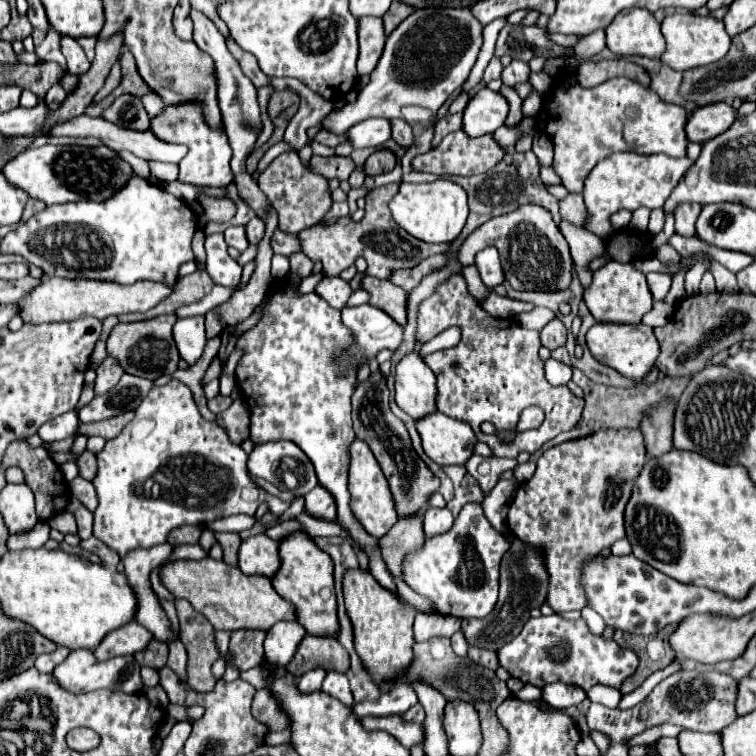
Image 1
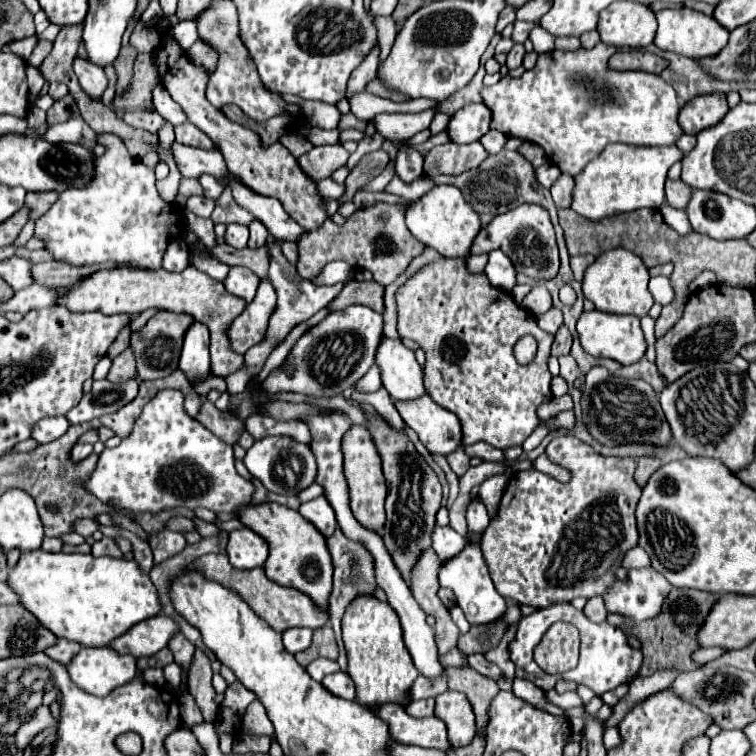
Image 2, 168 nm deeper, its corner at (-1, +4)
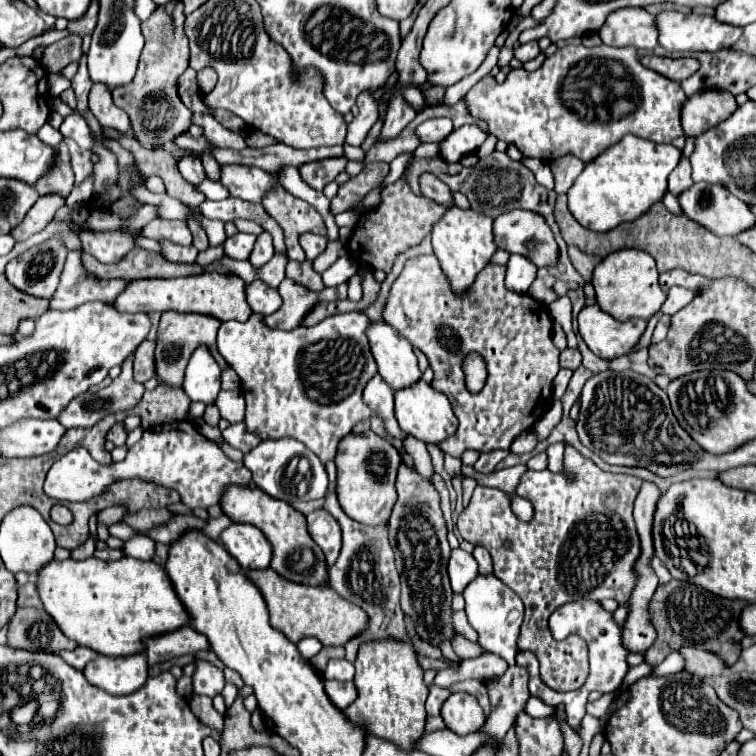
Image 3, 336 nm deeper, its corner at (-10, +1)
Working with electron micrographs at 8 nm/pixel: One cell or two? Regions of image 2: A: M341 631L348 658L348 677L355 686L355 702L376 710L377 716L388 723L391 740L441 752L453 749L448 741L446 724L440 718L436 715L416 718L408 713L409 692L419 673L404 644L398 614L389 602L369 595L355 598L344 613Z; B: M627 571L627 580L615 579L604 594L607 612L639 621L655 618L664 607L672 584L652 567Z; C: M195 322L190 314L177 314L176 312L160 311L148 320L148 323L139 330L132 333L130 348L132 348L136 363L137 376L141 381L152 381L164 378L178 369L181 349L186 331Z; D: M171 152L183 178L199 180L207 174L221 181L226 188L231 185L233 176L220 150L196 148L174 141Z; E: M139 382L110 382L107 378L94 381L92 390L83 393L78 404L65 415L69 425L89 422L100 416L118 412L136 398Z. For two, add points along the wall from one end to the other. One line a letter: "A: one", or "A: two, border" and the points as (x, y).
A: two, border (407, 708), (398, 703), (386, 702), (376, 710)
B: one
C: one
D: one
E: one

